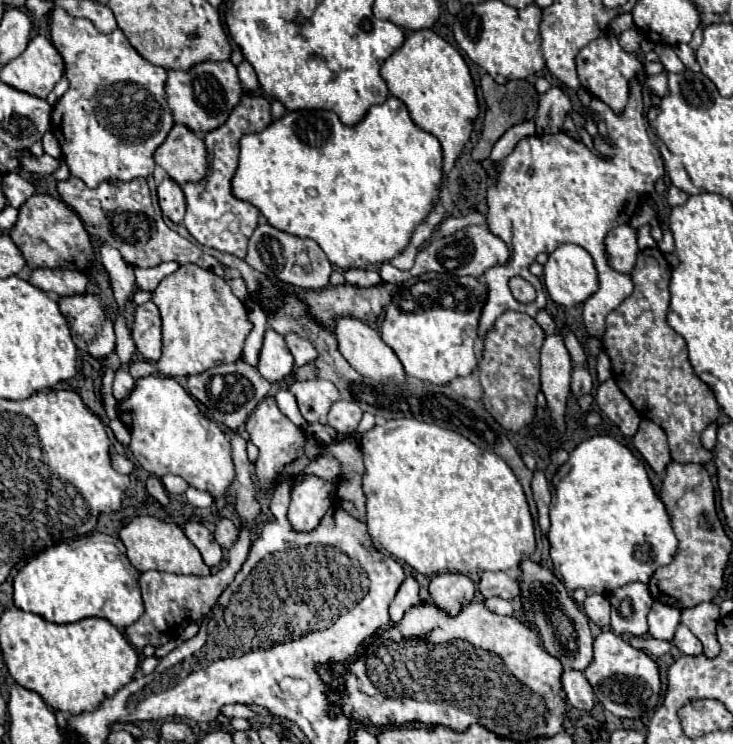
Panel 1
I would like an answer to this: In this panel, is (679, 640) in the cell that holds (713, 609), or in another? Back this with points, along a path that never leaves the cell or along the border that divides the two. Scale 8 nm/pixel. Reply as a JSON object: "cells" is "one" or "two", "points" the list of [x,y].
{"cells":"two","points":[[680,623],[685,624],[701,641],[703,653]]}

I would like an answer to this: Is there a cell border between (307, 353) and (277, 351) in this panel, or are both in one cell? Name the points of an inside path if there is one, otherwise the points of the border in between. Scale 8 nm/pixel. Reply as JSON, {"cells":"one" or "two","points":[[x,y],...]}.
{"cells":"two","points":[[284,336],[286,345],[289,347],[289,350],[293,355],[295,366]]}

